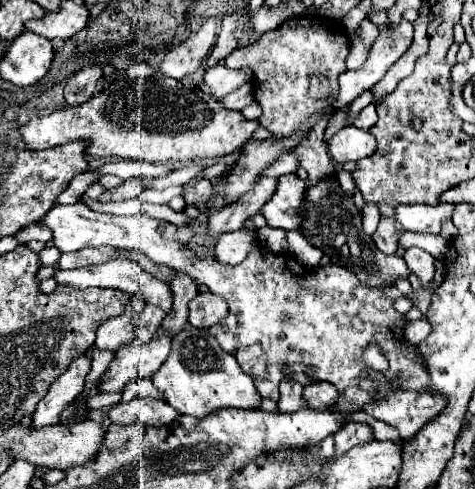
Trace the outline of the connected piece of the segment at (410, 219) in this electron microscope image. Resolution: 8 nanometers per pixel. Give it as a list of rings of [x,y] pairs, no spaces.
[[[440,203],[436,207],[430,205],[398,205],[396,219],[402,223],[406,231],[416,233],[440,233],[442,223],[450,219],[454,213],[454,205]]]

